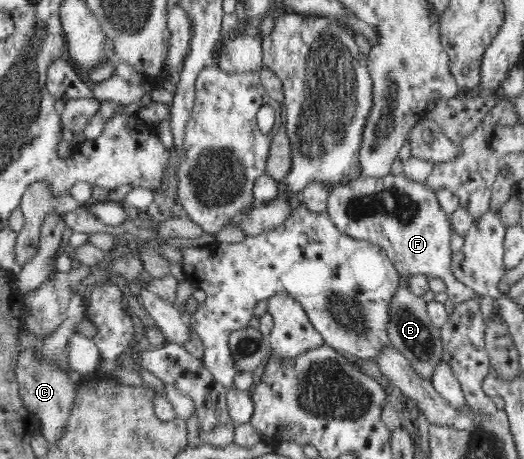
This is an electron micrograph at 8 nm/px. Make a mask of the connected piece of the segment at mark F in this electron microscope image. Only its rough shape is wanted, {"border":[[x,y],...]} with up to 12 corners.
{"border":[[392,173],[331,188],[327,212],[380,247],[405,280],[451,271],[453,228],[436,191]]}

